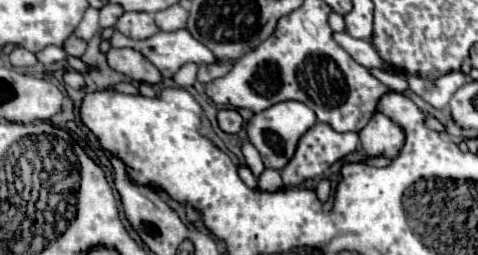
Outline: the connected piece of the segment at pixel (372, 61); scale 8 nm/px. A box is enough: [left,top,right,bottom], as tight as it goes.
[333,34,391,72]

